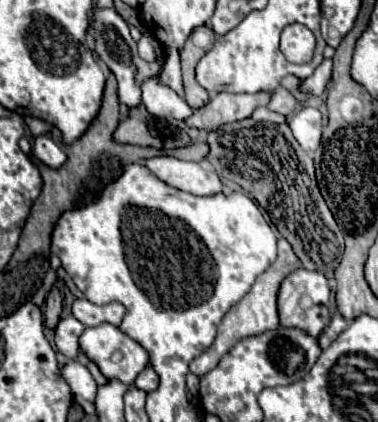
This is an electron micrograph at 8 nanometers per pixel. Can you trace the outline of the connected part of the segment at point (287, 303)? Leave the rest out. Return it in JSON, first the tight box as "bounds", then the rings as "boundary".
{"bounds":[278,268,330,336],"boundary":[[[304,268],[294,270],[280,286],[278,294],[278,314],[284,328],[302,328],[310,336],[318,336],[330,322],[330,288],[322,272],[310,272]]]}

